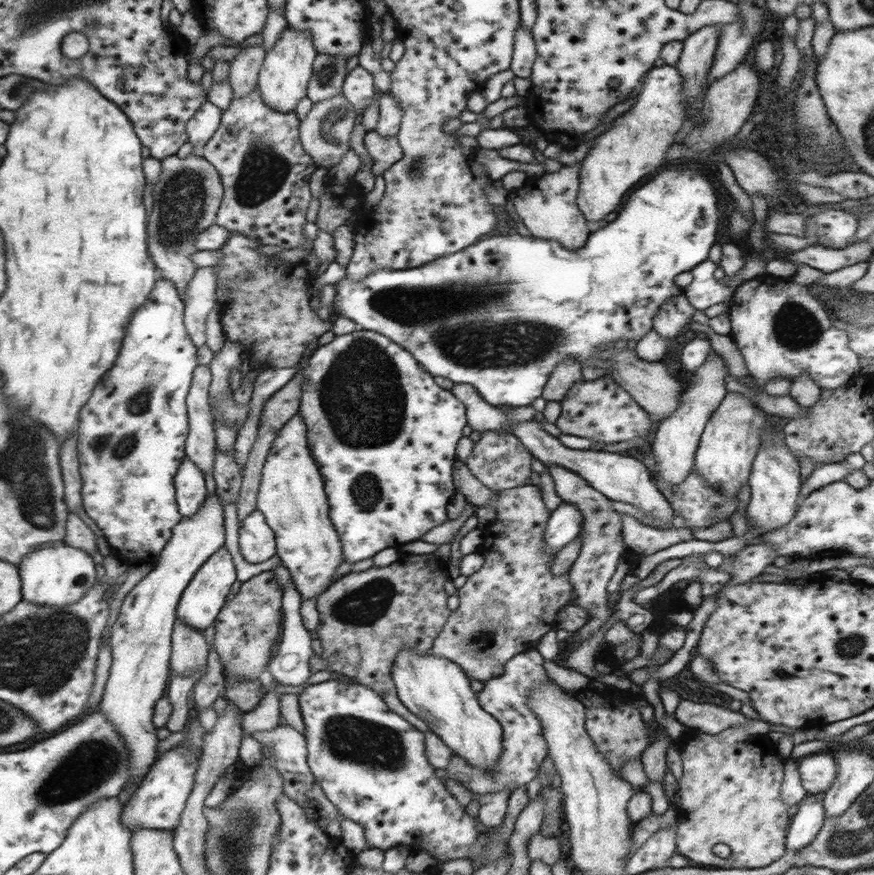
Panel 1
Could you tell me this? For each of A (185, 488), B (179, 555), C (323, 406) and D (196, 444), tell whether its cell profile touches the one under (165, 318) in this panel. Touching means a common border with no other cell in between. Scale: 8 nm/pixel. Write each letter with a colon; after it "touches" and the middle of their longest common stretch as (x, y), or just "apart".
A: touches (174, 488)
B: touches (167, 541)
C: apart
D: touches (186, 410)

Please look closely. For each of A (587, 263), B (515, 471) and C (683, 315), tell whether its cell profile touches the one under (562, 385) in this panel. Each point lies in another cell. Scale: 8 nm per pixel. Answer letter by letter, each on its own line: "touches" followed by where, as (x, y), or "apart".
A: touches (555, 365)
B: apart
C: apart

